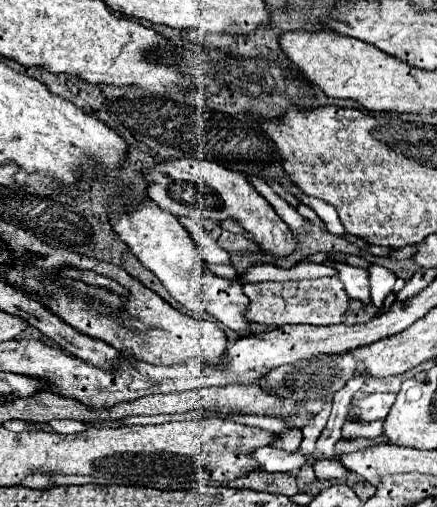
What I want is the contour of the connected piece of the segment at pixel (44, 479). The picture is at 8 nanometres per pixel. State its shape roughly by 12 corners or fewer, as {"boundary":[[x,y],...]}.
{"boundary":[[33,474],[21,484],[41,490],[53,486],[49,474]]}

